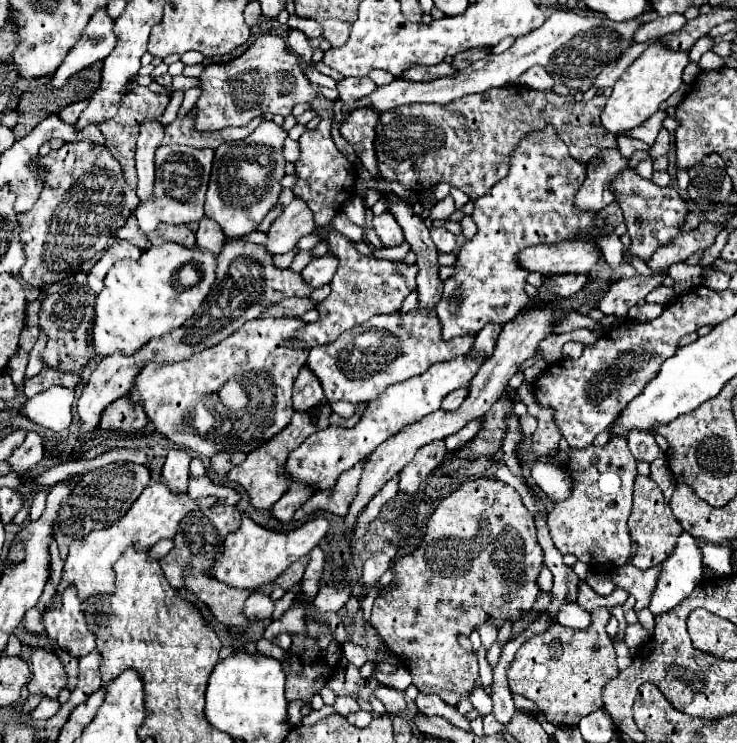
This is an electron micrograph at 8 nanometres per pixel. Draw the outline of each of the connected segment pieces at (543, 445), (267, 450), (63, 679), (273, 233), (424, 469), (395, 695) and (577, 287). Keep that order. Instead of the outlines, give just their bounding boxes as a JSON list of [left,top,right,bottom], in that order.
[[517,381,561,459],[227,405,331,509],[27,649,67,699],[265,199,315,255],[399,441,445,495],[373,687,406,715],[549,273,589,297]]

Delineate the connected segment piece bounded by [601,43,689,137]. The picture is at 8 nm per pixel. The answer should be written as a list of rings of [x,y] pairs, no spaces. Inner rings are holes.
[[[657,43],[649,45],[649,49],[619,77],[619,81],[615,81],[613,91],[607,97],[607,105],[601,113],[603,129],[619,137],[643,125],[659,109],[659,105],[667,101],[667,97],[673,91],[679,89],[681,75],[687,63],[689,63],[689,57],[683,51],[669,51]]]

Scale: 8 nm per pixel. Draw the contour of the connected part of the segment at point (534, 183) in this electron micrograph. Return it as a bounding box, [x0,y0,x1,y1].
[437,129,595,341]

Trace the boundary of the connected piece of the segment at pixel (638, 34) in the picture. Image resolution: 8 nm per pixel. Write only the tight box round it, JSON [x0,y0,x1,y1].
[635,15,685,43]

